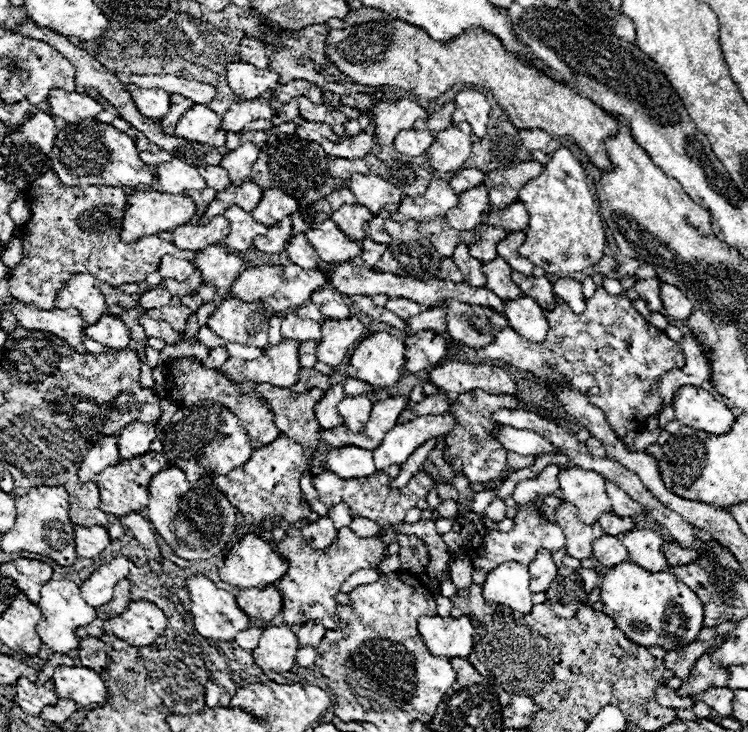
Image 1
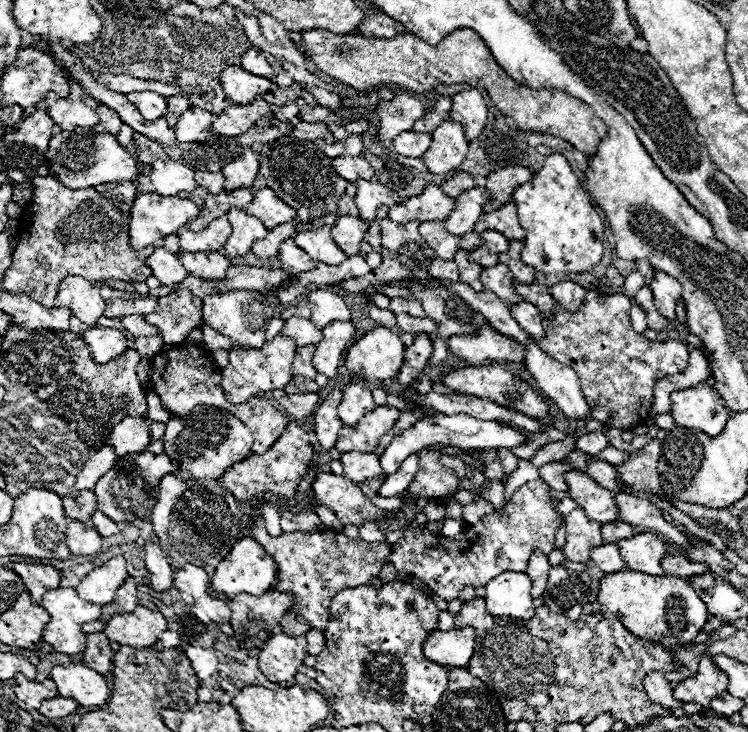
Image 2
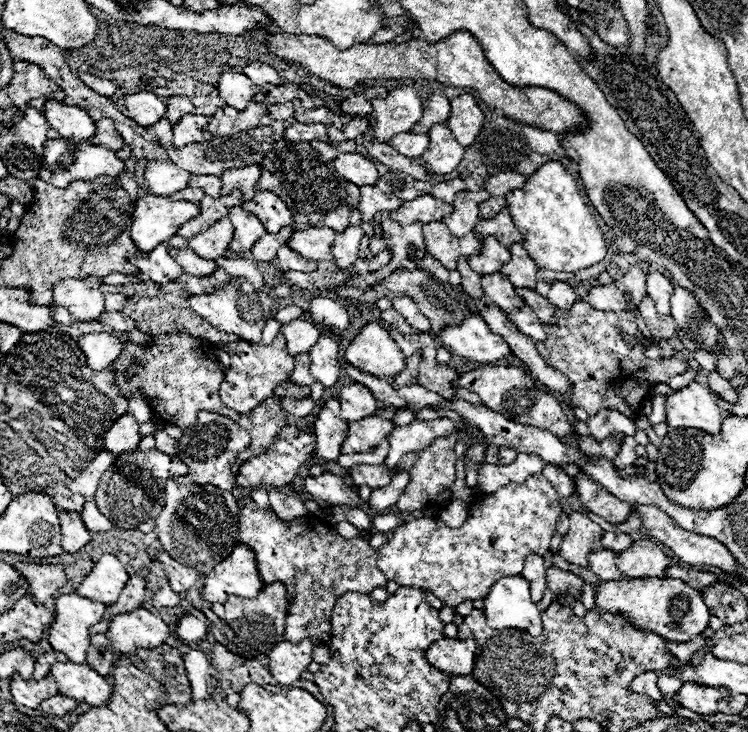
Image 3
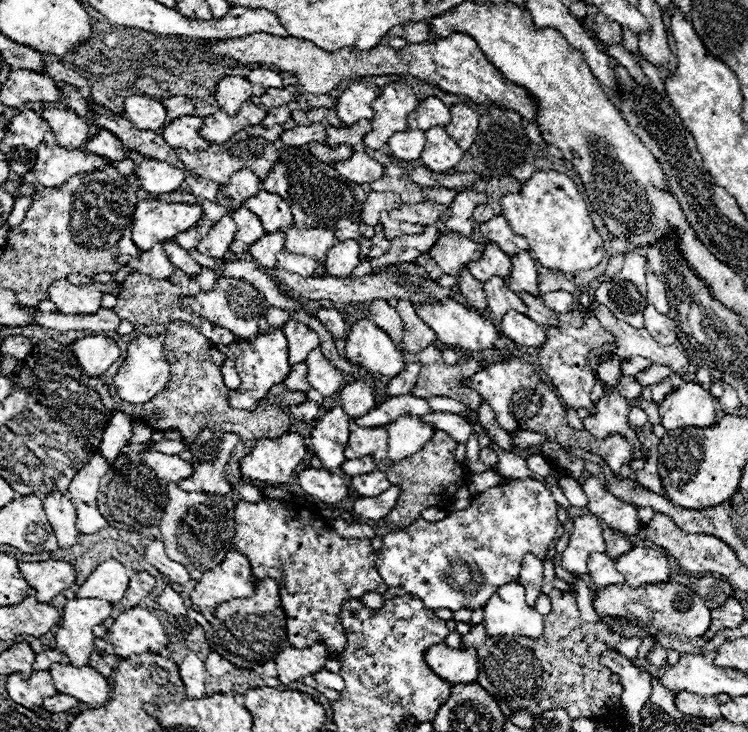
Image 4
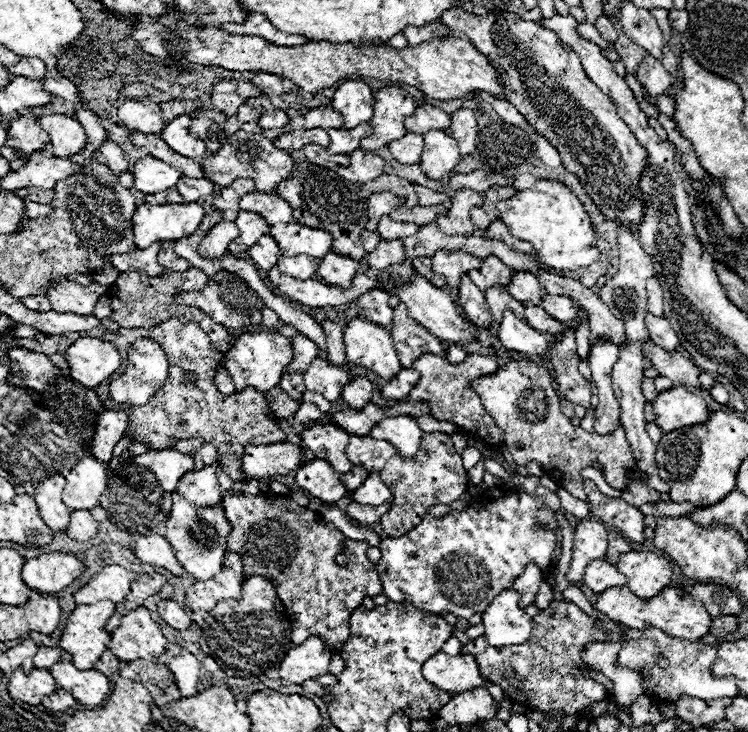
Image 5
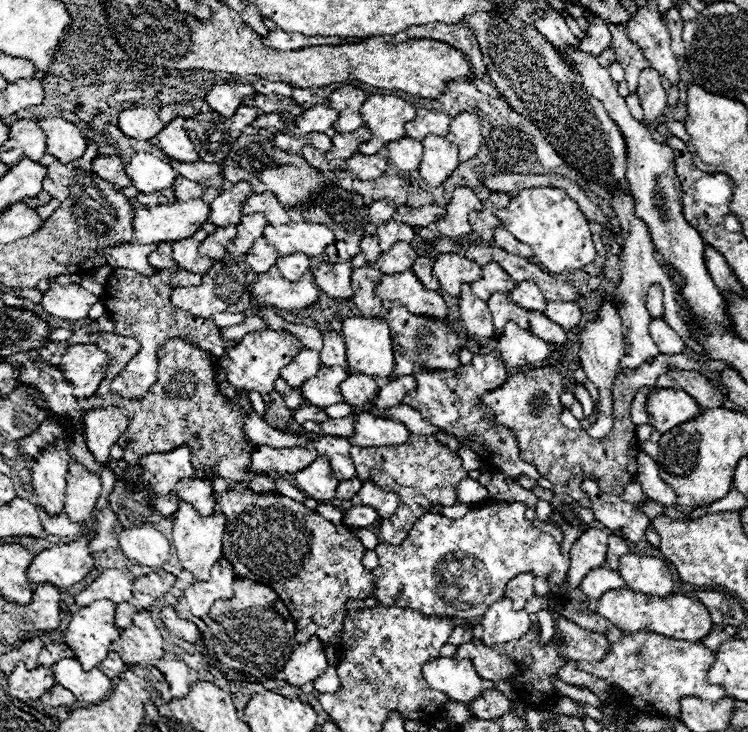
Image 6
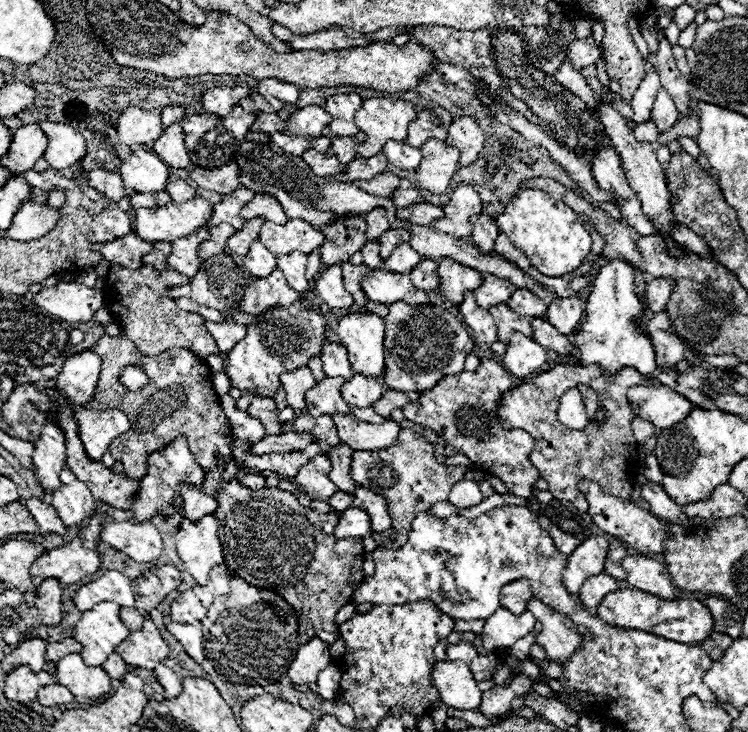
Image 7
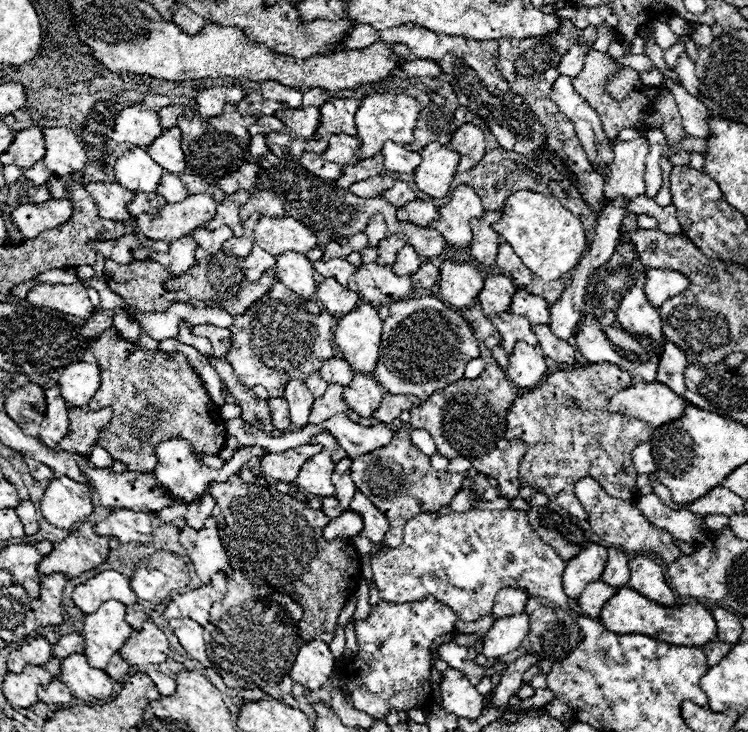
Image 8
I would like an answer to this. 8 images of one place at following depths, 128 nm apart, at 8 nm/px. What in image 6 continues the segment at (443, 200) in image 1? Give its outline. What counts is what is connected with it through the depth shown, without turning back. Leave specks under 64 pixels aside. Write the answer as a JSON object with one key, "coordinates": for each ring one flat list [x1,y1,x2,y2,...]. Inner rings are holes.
{"coordinates":[[436,204,422,206,422,208,400,206,392,218,398,222,404,222,404,224,410,224,410,226,428,226,428,224,436,222,438,218,442,218,444,214,446,214,446,208,436,206]]}

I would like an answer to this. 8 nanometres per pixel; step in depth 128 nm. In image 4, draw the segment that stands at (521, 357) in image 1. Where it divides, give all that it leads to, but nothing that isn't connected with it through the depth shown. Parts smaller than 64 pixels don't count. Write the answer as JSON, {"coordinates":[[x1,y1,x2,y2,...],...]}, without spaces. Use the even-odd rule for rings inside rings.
{"coordinates":[[442,300,440,304,426,304,416,308,418,316,436,332,438,340,442,344,446,344,448,348,454,350,468,350,468,352,484,352,494,348,496,340,498,340,498,328,486,320,484,316,480,316,476,310,470,310,466,306,462,306,456,300],[572,310,568,314,558,314,558,326,546,330,546,342,539,348,539,363,550,378,558,396,564,400,568,408,586,408,588,412,596,410,596,402,592,402,590,392,598,382,596,370,590,368,590,352,600,346,614,348,614,336,604,330,598,318,586,310]]}

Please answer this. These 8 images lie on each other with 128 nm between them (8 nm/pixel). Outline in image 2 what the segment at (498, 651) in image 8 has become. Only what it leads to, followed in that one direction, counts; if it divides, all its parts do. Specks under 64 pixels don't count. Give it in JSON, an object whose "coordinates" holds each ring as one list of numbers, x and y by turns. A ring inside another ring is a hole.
{"coordinates":[[504,572,486,584,486,610,492,616,512,616,530,620,534,616,534,604,530,596,532,580,524,572]]}

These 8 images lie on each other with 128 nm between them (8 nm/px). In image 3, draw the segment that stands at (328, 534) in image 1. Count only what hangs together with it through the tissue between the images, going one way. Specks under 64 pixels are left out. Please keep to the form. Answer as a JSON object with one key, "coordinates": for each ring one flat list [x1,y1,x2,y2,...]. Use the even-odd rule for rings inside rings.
{"coordinates":[[270,490,268,492,270,496,270,504,272,504,272,510,274,514,284,522,284,524,290,524,298,518,306,518,308,516,308,508,296,500,296,498,290,498,282,492,276,492,276,490]]}

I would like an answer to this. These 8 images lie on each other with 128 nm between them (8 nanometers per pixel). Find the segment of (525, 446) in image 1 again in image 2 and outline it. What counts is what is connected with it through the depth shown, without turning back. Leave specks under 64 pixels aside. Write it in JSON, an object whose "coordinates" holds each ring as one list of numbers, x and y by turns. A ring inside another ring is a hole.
{"coordinates":[[432,414,428,418,422,418,420,422,416,422,414,426,410,426,408,430,400,432,388,446,386,450,380,454,380,468,386,474,394,474,400,464,410,456,416,454,424,448,430,448,434,444,446,444,446,446,456,446,456,448,516,448,516,446,524,446,530,442,528,436,524,436,522,432,510,428,508,424,500,424,500,422,484,422,484,420,476,420,468,414]]}

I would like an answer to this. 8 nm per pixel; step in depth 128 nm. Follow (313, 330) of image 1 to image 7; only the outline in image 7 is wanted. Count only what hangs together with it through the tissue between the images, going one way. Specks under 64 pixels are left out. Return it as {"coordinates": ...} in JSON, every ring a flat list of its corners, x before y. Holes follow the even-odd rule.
{"coordinates":[[302,366,302,368,296,368,292,372,284,372,280,374,280,382,282,382,282,388,286,392,286,398,288,398,288,404,294,408,294,410,304,410,306,404,304,404,304,394,314,386,314,374,308,366]]}

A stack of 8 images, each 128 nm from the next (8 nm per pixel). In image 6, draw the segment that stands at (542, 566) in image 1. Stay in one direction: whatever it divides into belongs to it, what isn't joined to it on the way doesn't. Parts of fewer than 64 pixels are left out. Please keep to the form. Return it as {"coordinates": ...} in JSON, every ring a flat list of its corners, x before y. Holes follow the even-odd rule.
{"coordinates":[[520,574,520,576,512,578,512,582,508,582,508,586,506,586,506,596,512,598,516,610,522,610,524,604,534,596,534,576]]}

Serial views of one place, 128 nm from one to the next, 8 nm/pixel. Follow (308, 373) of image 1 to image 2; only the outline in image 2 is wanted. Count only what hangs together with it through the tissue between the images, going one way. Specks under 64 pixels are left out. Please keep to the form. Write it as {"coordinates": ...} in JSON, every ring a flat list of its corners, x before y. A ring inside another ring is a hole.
{"coordinates":[[294,376,292,386,284,388,286,394,302,394,302,392,318,392,318,390,320,390,320,386,314,380,304,378,304,376]]}

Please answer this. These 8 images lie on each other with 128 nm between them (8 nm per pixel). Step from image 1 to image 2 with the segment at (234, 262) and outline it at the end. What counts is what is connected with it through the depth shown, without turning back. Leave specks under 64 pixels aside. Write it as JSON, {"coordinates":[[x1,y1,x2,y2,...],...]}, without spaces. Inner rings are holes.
{"coordinates":[[180,252,178,258,192,276,198,276,204,280,222,280,226,278,228,268,232,266,232,260,220,252,200,252,200,254],[203,323,201,330,203,334,203,344,208,350,216,350,216,348,230,350,230,348,232,348,232,340,230,340,230,338,224,338,222,334,214,332,208,325]]}

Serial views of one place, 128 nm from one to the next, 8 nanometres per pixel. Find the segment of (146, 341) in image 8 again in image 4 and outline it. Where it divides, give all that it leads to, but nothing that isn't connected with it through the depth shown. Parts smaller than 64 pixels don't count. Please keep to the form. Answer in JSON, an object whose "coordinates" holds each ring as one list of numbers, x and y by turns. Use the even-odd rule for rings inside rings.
{"coordinates":[[204,268,202,274,196,276,196,278,184,274,182,270,176,270,176,274,172,274,172,278,168,278,168,280,154,280,148,274,134,272,134,274,130,274,128,280,122,282,122,288,120,288,120,294,118,294,118,304,112,310,122,320,128,320,128,322,138,324,138,326,170,324,170,322,176,322,176,320,184,320,184,322,190,322,200,334,204,334,212,344,232,344,232,342,236,342,236,336,232,332,220,328,220,326,212,326,210,322,206,322,198,314,192,314,190,310,186,310,180,302,184,296,196,296,200,292,212,290,216,286,216,282,218,282,218,276,210,268]]}

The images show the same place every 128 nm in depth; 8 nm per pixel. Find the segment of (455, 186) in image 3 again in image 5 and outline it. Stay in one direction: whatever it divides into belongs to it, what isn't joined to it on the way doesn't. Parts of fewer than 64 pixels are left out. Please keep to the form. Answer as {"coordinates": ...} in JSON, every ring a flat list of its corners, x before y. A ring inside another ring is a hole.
{"coordinates":[[414,184,414,190,418,194,418,204,420,206,430,206,430,204,444,204,446,200,450,200,450,196,442,194,442,192,434,192,430,188,424,188,420,184]]}

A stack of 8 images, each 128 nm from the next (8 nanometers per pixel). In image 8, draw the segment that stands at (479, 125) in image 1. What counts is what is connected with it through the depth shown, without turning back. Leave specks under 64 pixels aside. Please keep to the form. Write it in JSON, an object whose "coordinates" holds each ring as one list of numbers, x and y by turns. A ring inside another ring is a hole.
{"coordinates":[[462,124,450,140,450,148,460,154,458,172,470,170,484,156,484,136,482,130,474,124]]}

